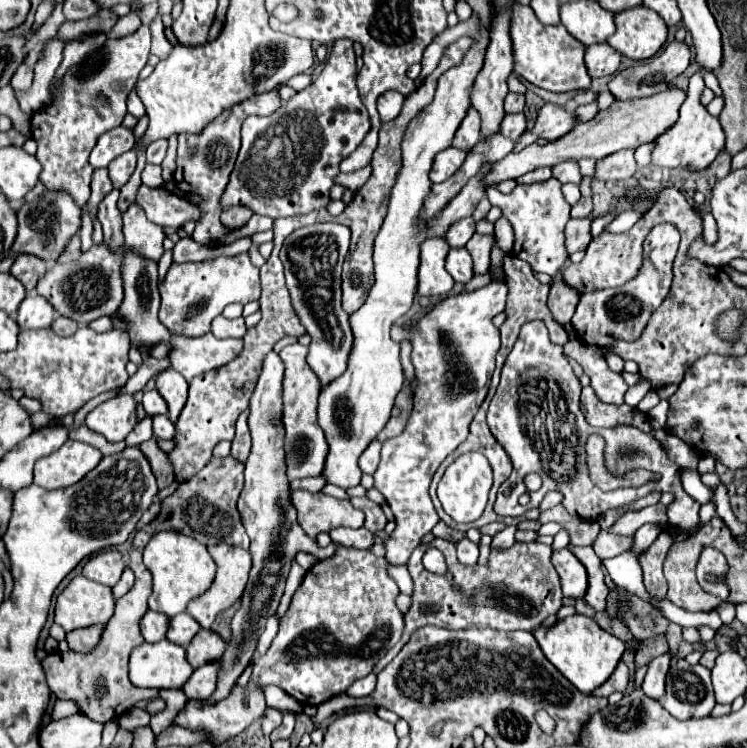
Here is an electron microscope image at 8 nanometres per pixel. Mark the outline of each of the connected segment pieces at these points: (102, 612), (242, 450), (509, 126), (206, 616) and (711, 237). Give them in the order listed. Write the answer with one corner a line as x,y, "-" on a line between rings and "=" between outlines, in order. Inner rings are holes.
77,575
57,595
55,623
61,625
65,631
105,625
113,615
113,607
115,599
111,595
111,587
=
247,411
237,419
237,433
235,439
231,441
231,455
233,459
237,457
237,461
245,463
251,451
251,435
249,435
249,427
247,427
=
523,113
507,115
505,121
501,123
501,135
509,137
511,141
517,141
521,137
521,133
525,133
525,129
527,129
527,121
525,121
=
215,545
215,547
207,547
209,555
213,557
215,565
217,565
217,575
211,583
211,587
203,593
197,599
193,599
189,605
187,605
187,613
192,615
202,628
210,629
211,625
215,621
215,617
229,609
243,593
245,589
245,583
247,583
247,577
249,577
249,569
251,569
251,555
249,551
241,549
241,547
231,547
231,545
=
703,211
703,235
705,235
705,241
717,241
717,225
715,225
715,219
709,211

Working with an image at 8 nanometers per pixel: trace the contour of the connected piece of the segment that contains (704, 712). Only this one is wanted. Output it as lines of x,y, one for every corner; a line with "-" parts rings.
673,657
665,681
663,707
677,719
707,717
715,707
709,669
689,665
683,657

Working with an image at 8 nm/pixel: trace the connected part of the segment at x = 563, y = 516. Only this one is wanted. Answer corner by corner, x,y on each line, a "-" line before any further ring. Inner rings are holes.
557,505
553,509
547,509
541,513
539,517
541,523
547,523
547,521
557,521
561,523
569,533
571,533
571,543
573,545
593,545
593,541
597,539
599,535
599,525
597,521
585,521
581,517
575,517
575,515
569,515
565,511
563,505

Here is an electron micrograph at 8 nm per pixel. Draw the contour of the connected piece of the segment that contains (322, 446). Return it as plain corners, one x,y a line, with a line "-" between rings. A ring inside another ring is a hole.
295,343
287,345
281,353
281,359
285,363
285,379
283,379
283,425
285,425
285,465
287,465
287,479
303,479
303,477
317,477
323,471
325,465
325,453
327,453
327,441
323,435
323,429
317,423
317,397
319,397
319,385
317,377
309,369
305,357
307,347

